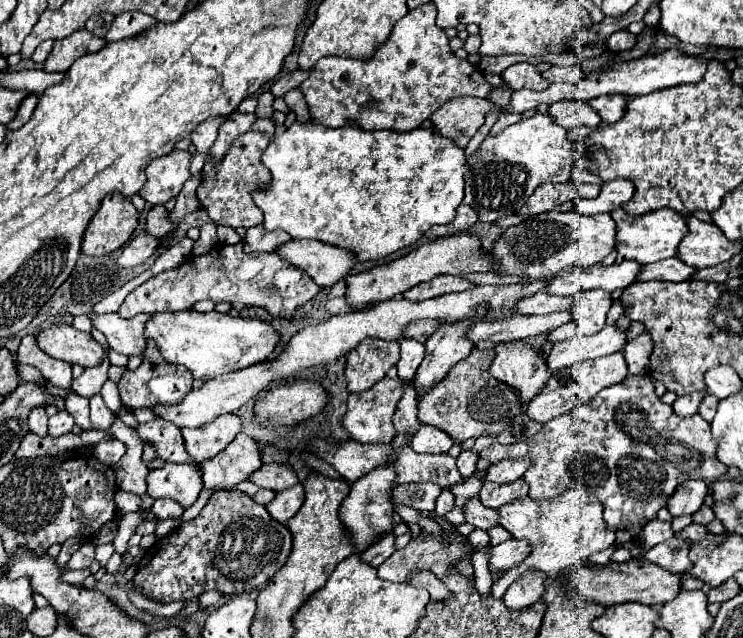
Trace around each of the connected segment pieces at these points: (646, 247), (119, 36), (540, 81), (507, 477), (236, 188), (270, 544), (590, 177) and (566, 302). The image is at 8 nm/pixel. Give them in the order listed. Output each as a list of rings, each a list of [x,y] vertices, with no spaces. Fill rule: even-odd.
[[[618,208],[612,212],[612,218],[616,222],[616,250],[618,250],[616,262],[618,264],[622,260],[636,260],[640,264],[648,264],[648,262],[672,258],[676,256],[680,240],[686,236],[686,218],[670,208],[660,208],[650,214],[642,214],[638,218],[628,216],[622,208]]]
[[[122,12],[114,16],[114,22],[110,26],[110,32],[106,34],[106,42],[118,42],[124,38],[130,38],[134,34],[140,34],[148,28],[152,28],[156,20],[152,16],[140,14],[140,12]]]
[[[520,62],[514,64],[510,68],[506,68],[506,74],[500,74],[502,80],[506,80],[506,84],[510,86],[510,90],[522,90],[522,88],[530,88],[530,90],[546,90],[550,86],[550,82],[546,82],[540,72],[536,70],[534,64],[528,62]]]
[[[518,458],[518,460],[506,460],[506,462],[498,462],[492,464],[488,468],[486,480],[490,482],[498,482],[498,484],[508,484],[514,482],[518,478],[522,478],[522,474],[530,468],[530,458]]]
[[[258,118],[252,130],[260,136],[238,136],[234,138],[232,148],[226,152],[222,160],[214,162],[208,156],[204,162],[202,184],[198,186],[198,200],[216,224],[230,228],[252,228],[256,224],[262,224],[262,210],[254,204],[252,192],[270,182],[270,172],[264,168],[260,156],[274,138],[272,118]]]
[[[216,490],[208,504],[202,508],[202,512],[184,524],[176,528],[166,538],[160,538],[152,548],[146,550],[138,564],[138,574],[134,576],[134,586],[150,600],[156,602],[172,602],[172,600],[190,600],[194,596],[204,594],[206,590],[220,590],[222,594],[244,594],[250,592],[250,588],[260,588],[268,584],[274,574],[282,568],[286,558],[292,550],[292,534],[290,530],[272,520],[272,516],[266,512],[262,504],[256,504],[254,500],[246,498],[242,492],[234,490]]]
[[[574,166],[574,168],[572,168],[572,182],[576,182],[576,184],[586,184],[586,182],[598,184],[598,182],[602,182],[602,180],[600,180],[598,176],[594,176],[594,174],[590,174],[590,172]]]
[[[538,292],[534,294],[534,298],[522,298],[522,302],[518,302],[518,314],[532,316],[532,314],[552,314],[568,310],[572,308],[572,300],[574,298],[570,296],[550,296],[546,292]]]

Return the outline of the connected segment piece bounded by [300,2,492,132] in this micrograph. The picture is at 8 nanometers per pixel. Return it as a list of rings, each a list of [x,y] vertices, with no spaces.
[[[432,2],[422,4],[410,10],[400,22],[396,22],[392,36],[382,44],[372,60],[362,62],[354,58],[326,56],[312,70],[310,76],[300,84],[304,100],[308,104],[310,120],[328,128],[340,128],[344,124],[356,124],[362,130],[396,130],[410,132],[428,120],[442,102],[448,102],[456,96],[476,96],[486,98],[490,94],[490,84],[484,80],[484,74],[466,60],[458,60],[450,46],[448,36],[442,28],[436,26],[436,6]]]

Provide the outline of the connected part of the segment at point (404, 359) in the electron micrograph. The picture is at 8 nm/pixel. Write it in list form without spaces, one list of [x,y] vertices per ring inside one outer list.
[[[402,338],[400,340],[400,360],[398,360],[398,378],[402,382],[410,382],[414,380],[414,374],[420,366],[424,358],[424,344],[410,340],[410,338]]]

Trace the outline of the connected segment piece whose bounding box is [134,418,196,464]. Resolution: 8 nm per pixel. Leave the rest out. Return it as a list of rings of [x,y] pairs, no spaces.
[[[156,418],[146,424],[136,424],[134,430],[142,442],[152,444],[160,460],[174,464],[196,464],[184,450],[184,440],[178,426]]]

